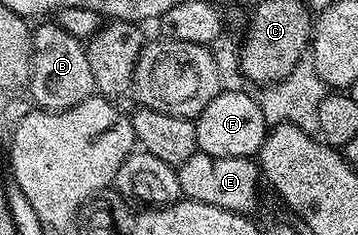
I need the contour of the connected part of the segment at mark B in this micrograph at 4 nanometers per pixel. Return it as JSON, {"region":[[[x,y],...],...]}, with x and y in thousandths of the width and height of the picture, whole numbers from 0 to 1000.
{"region":[[[162,98],[95,111],[87,149],[87,336],[81,383],[106,460],[120,472],[168,481],[173,464],[215,455],[237,421],[268,409],[260,302],[249,289],[240,187],[218,174]]]}

